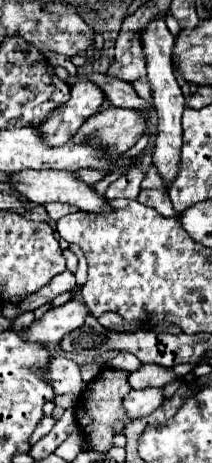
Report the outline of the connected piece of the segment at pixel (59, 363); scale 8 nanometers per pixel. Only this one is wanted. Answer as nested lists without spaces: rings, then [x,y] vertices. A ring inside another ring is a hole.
[[[53,356],[49,362],[49,372],[45,374],[55,394],[73,394],[81,398],[87,382],[81,378],[81,366],[65,356]]]

